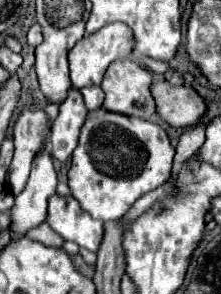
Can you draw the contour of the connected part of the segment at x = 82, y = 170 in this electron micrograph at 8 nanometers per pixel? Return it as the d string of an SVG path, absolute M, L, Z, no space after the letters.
M97 108L89 112L81 128L79 146L71 156L67 184L81 208L95 220L117 220L139 196L169 180L173 156L175 148L161 126Z

